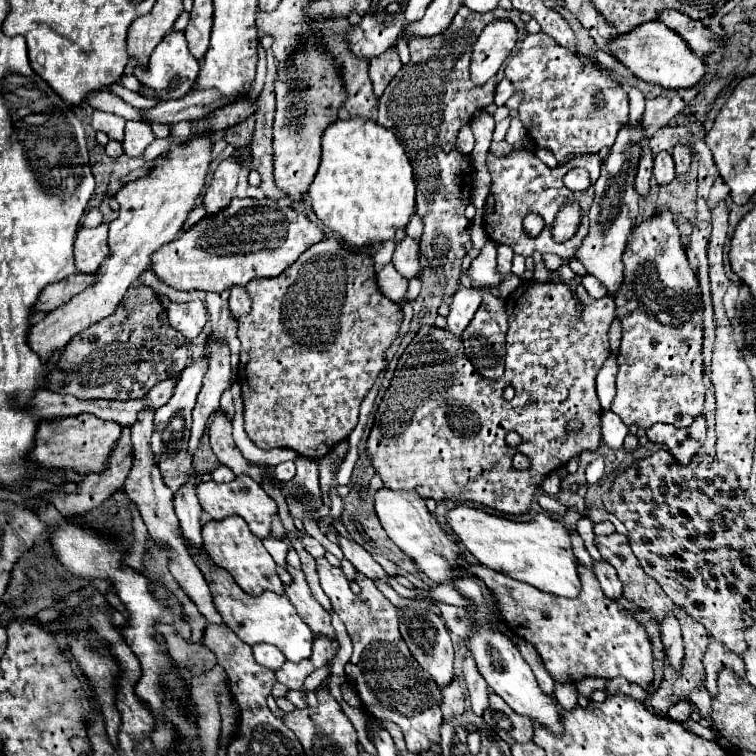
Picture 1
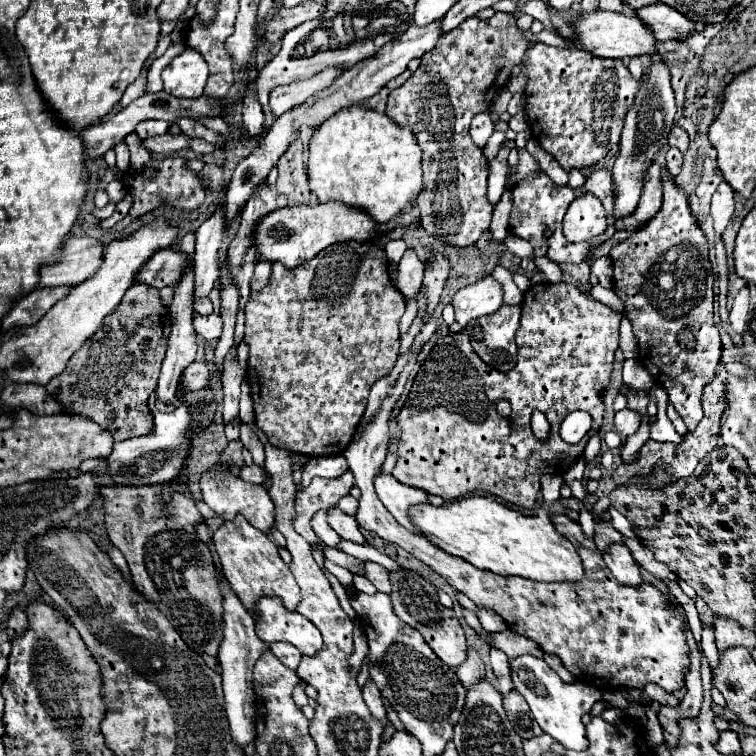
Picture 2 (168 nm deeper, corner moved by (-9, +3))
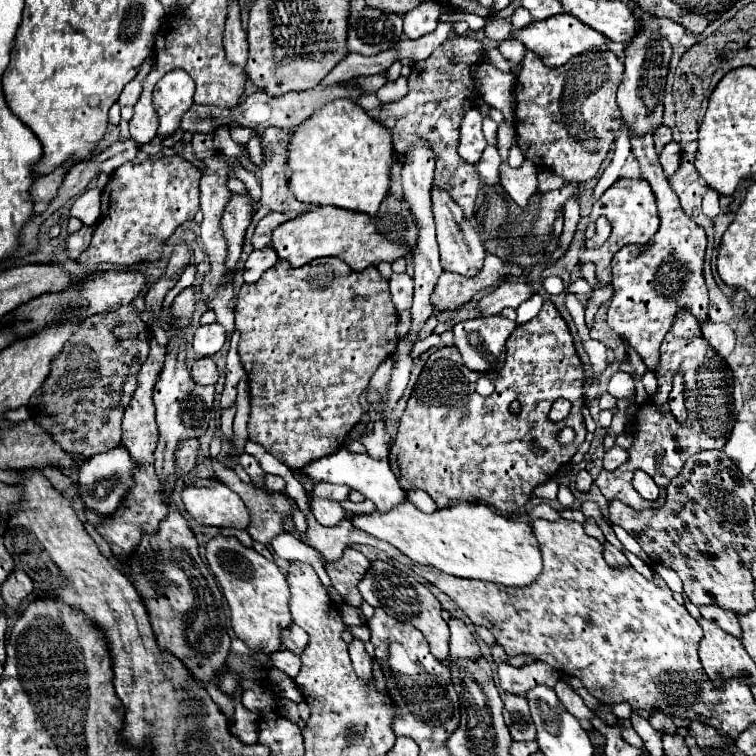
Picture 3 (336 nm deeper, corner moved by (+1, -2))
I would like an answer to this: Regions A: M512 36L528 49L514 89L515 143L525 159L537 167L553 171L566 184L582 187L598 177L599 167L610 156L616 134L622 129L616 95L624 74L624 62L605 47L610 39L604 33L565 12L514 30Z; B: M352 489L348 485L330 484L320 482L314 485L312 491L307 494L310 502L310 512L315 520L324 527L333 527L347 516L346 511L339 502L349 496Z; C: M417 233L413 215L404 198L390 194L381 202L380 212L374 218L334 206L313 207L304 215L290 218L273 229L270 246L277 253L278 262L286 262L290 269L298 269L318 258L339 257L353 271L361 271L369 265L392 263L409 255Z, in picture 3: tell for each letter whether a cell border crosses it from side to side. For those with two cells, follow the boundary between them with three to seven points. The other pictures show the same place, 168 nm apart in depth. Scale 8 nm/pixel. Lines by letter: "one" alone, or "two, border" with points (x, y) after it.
A: two, border (604, 47), (582, 52), (559, 66), (549, 66), (532, 50), (528, 51)
B: two, border (310, 502), (317, 498), (336, 500), (338, 502)
C: one

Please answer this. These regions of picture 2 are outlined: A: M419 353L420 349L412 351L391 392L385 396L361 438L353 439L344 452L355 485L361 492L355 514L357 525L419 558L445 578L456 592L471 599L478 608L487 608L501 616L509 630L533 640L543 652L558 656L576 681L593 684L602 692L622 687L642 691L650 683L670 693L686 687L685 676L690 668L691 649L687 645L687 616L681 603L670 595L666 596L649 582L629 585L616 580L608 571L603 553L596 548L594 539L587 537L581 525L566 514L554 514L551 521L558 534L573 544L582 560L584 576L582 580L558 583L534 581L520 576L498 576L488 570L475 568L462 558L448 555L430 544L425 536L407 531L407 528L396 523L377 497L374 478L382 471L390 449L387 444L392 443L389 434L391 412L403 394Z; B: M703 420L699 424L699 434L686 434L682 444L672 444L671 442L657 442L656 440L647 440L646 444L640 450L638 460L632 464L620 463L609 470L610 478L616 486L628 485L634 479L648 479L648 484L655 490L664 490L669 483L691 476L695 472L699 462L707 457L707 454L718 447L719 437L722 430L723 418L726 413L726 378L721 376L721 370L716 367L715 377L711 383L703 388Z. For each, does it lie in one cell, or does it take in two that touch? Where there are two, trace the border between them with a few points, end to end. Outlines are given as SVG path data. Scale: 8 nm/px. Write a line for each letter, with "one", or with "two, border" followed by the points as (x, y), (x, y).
A: one
B: one

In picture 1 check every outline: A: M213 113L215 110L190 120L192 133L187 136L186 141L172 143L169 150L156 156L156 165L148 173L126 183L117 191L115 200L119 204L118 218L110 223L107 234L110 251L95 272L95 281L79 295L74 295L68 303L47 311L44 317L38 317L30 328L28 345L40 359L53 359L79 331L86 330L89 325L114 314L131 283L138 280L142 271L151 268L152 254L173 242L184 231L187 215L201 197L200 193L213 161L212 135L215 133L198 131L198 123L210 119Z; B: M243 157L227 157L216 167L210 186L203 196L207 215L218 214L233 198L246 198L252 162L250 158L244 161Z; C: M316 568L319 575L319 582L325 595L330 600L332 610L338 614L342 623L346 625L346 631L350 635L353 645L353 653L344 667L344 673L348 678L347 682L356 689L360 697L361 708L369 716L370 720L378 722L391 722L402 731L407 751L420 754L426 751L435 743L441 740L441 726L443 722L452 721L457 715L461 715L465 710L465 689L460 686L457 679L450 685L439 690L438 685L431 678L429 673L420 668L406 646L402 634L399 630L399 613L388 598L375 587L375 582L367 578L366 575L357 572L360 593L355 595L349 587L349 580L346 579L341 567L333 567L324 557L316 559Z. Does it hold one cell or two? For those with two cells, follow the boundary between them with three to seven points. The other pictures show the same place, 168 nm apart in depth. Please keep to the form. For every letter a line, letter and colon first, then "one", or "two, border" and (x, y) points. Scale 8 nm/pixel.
A: one
B: one
C: two, border (440, 691), (439, 711), (443, 721)

